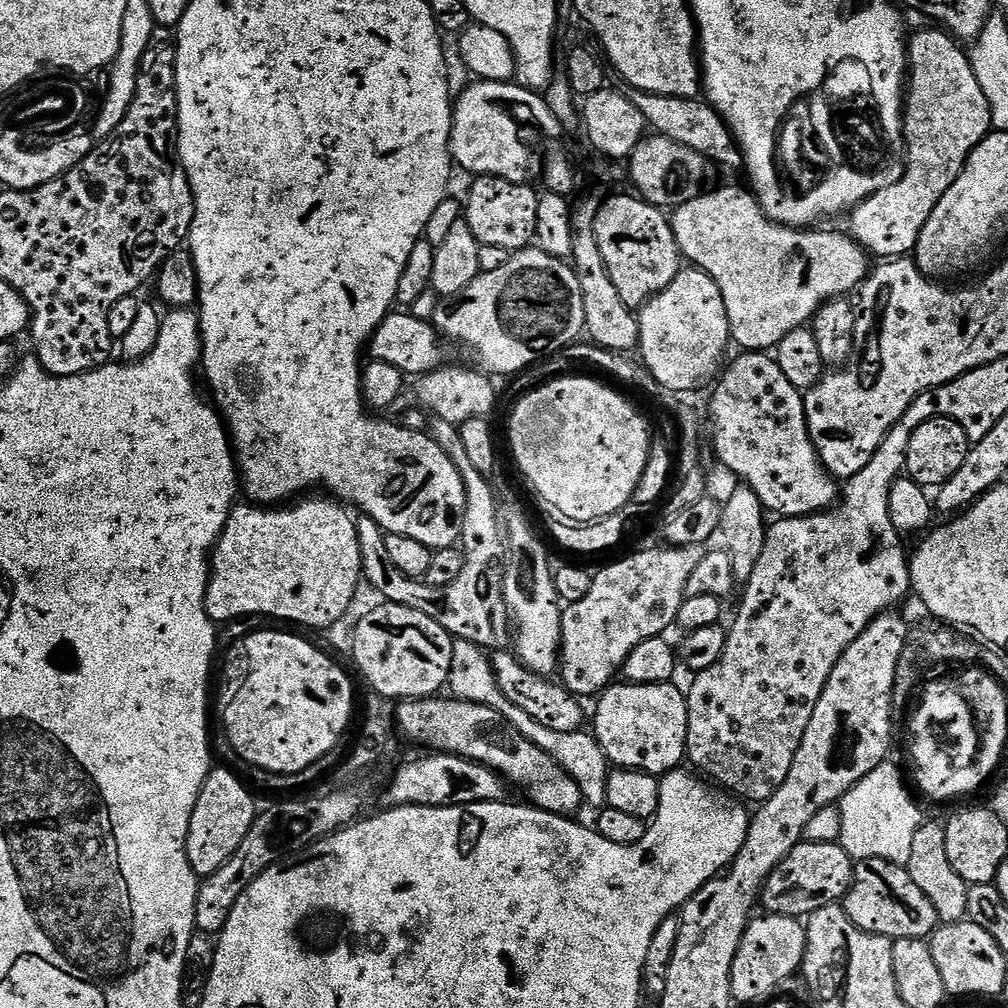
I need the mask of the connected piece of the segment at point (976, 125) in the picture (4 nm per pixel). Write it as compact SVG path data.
M930 26L925 32L911 37L908 46L909 73L906 77L906 107L904 126L906 129L906 167L902 178L886 190L878 190L868 200L852 209L852 229L850 235L873 257L904 258L915 253L916 243L930 218L934 206L954 186L956 177L962 174L968 156L988 136L992 128L992 112L988 109L988 99L974 74L974 66L969 53L959 48L961 45L947 31Z

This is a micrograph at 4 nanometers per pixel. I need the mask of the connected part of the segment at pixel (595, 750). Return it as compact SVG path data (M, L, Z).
M455 639L452 643L451 674L448 683L449 691L455 699L472 701L475 704L490 706L510 721L524 737L530 738L540 749L546 750L548 754L558 761L578 782L582 790L583 798L588 806L599 810L605 807L608 798L608 776L612 771L608 762L608 756L602 750L593 733L586 730L579 732L566 732L547 729L531 718L526 710L522 710L512 699L510 699L500 687L500 681L493 670L489 653L466 639Z

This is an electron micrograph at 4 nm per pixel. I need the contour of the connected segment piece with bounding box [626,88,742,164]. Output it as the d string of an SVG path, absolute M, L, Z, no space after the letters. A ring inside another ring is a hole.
M628 88L626 94L638 110L642 110L645 125L655 135L665 136L682 146L690 146L690 150L709 161L717 160L720 164L740 164L742 153L732 137L727 122L711 104L700 98L678 98L666 94L650 94L637 88Z

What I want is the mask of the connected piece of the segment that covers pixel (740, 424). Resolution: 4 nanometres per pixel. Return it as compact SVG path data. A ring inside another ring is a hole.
M744 352L726 368L712 396L712 444L717 458L740 479L737 481L752 488L759 499L764 496L761 502L765 509L769 513L777 512L777 517L813 516L816 512L828 511L837 503L838 481L824 468L816 453L801 389L795 388L790 378L782 374L779 363L771 355L762 352Z

